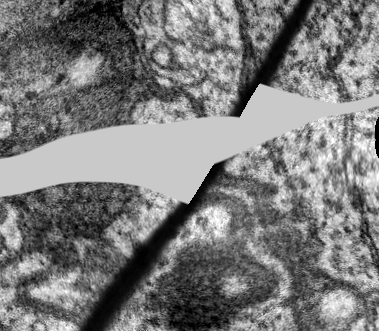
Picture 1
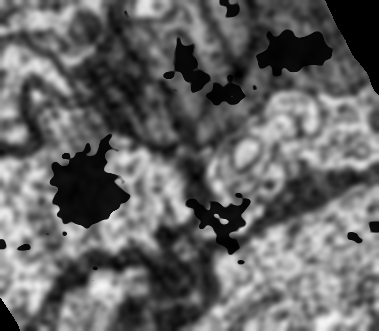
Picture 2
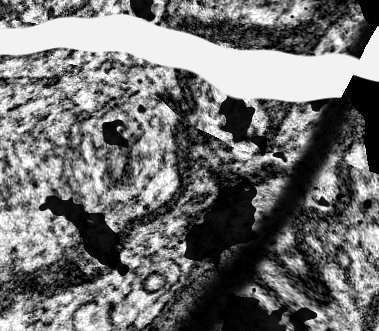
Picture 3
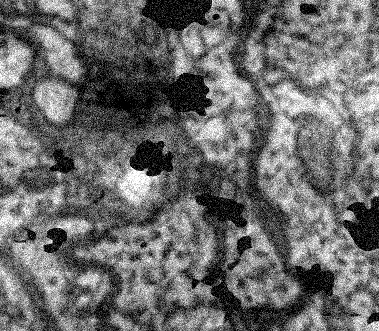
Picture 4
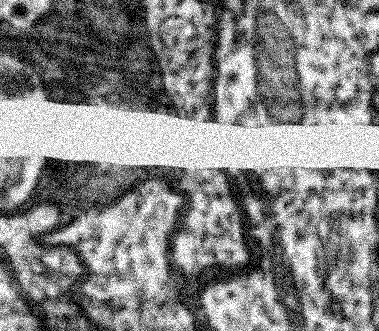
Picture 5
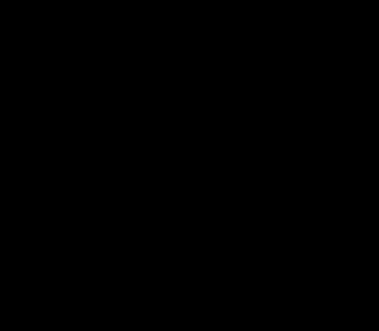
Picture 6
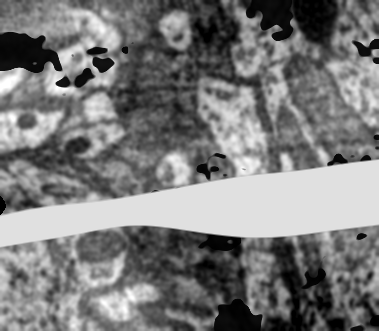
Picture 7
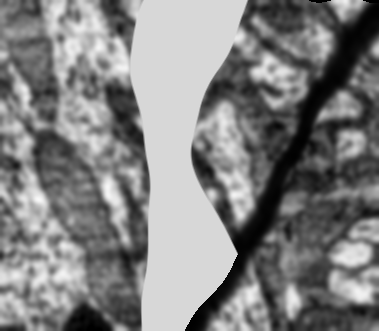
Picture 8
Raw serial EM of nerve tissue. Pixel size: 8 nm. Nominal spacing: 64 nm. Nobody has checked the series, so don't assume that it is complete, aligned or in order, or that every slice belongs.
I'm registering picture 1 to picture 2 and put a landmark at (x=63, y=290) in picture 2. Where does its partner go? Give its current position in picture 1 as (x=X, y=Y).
(x=174, y=323)

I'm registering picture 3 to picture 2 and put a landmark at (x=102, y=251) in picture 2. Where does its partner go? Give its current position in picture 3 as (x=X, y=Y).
(x=281, y=171)

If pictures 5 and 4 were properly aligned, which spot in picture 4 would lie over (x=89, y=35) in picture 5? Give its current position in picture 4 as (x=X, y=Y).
(x=117, y=116)

